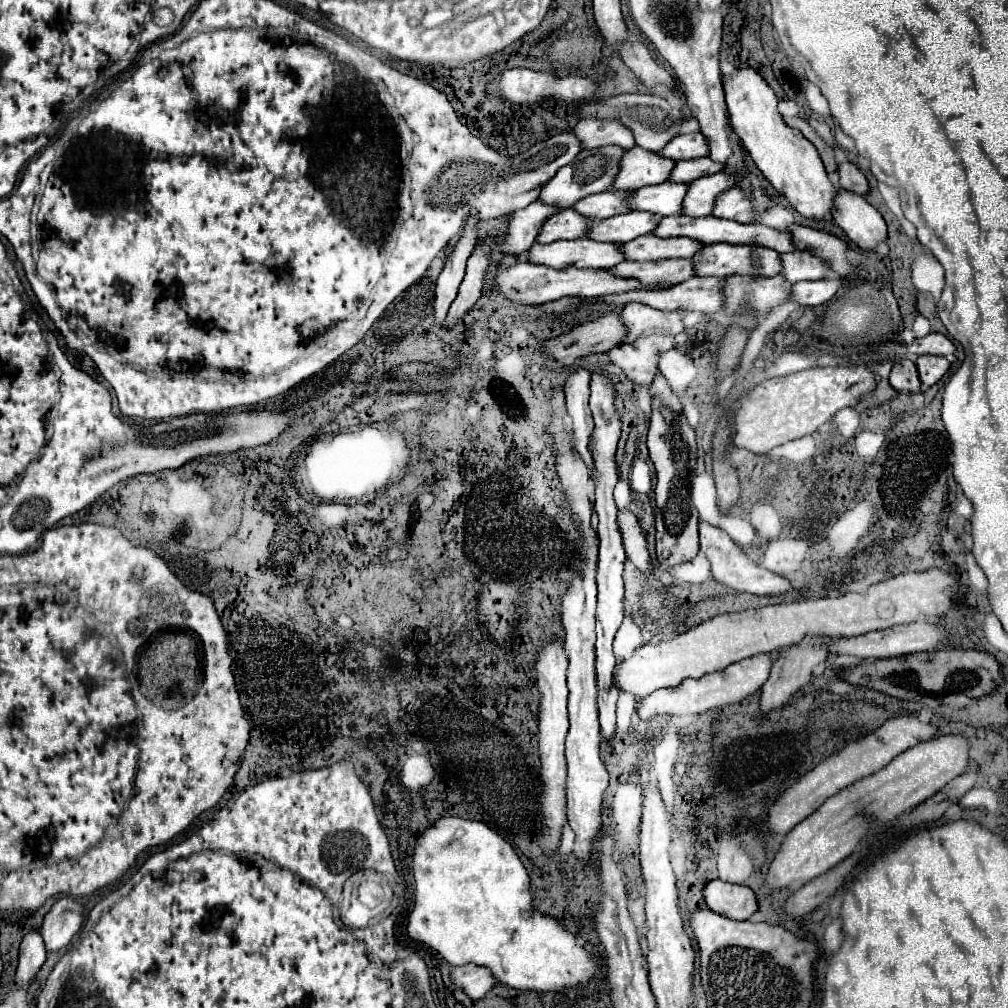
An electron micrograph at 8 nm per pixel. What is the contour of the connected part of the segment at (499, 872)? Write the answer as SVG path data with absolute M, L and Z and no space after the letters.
M441 817L431 823L417 835L413 849L413 877L415 907L407 921L407 935L417 943L435 949L451 965L461 965L451 969L451 981L459 985L467 997L485 997L497 981L521 991L561 991L593 977L597 967L593 957L557 923L557 919L533 909L529 875L521 859L515 849L485 823L459 817Z

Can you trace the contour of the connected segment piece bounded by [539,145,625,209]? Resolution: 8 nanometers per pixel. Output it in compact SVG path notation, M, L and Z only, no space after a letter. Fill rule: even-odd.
M615 145L597 147L597 149L591 149L591 151L583 149L583 151L575 157L575 161L571 161L567 167L563 167L563 169L555 175L555 179L551 179L551 181L543 187L539 199L541 199L543 203L547 203L547 205L557 205L557 207L561 207L561 209L567 209L567 207L573 207L579 199L583 199L583 197L587 197L587 195L607 191L607 189L613 185L613 181L615 181L615 177L617 177L617 173L619 173L619 163L621 163L621 157L623 157L623 155L625 155L625 149L623 149L623 147L615 147Z

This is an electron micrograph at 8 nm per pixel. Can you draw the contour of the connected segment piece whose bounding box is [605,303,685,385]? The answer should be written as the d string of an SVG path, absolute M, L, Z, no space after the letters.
M629 303L623 309L623 321L627 327L627 337L623 339L623 343L615 349L611 349L607 355L607 359L615 365L621 367L621 371L635 383L639 385L651 385L655 375L659 373L659 355L677 347L675 335L685 331L683 325L683 313L681 311L659 311L653 309L649 305L643 303Z

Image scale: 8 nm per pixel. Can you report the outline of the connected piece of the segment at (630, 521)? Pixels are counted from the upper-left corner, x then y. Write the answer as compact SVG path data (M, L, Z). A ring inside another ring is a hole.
M619 511L619 529L623 535L627 559L633 561L637 569L649 571L653 565L647 553L647 539L637 523L637 517L631 511Z

